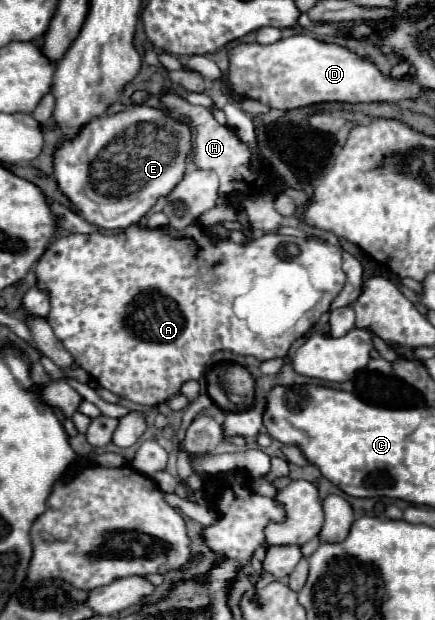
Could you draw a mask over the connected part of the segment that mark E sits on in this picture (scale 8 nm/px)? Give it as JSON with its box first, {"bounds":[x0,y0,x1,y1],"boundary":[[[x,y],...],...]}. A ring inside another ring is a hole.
{"bounds":[54,106,192,230],"boundary":[[[134,106],[114,116],[94,118],[82,128],[76,140],[60,142],[54,160],[54,180],[60,192],[76,206],[80,216],[102,230],[124,230],[140,222],[160,196],[168,196],[182,180],[186,160],[192,150],[192,132],[188,124],[164,114],[158,108]]]}

